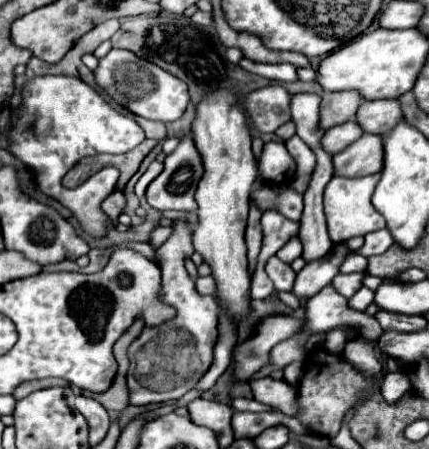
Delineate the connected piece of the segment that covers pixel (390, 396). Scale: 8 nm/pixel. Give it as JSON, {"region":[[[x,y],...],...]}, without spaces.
{"region":[[[388,372],[384,377],[381,394],[388,403],[397,402],[412,388],[411,381],[406,378],[408,374],[405,372]]]}

